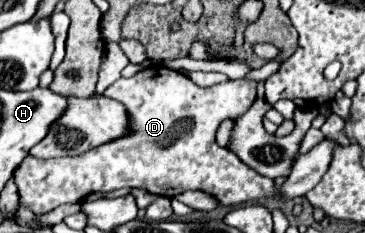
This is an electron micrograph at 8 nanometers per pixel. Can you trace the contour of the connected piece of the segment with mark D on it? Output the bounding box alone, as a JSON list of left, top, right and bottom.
[16,66,334,214]

